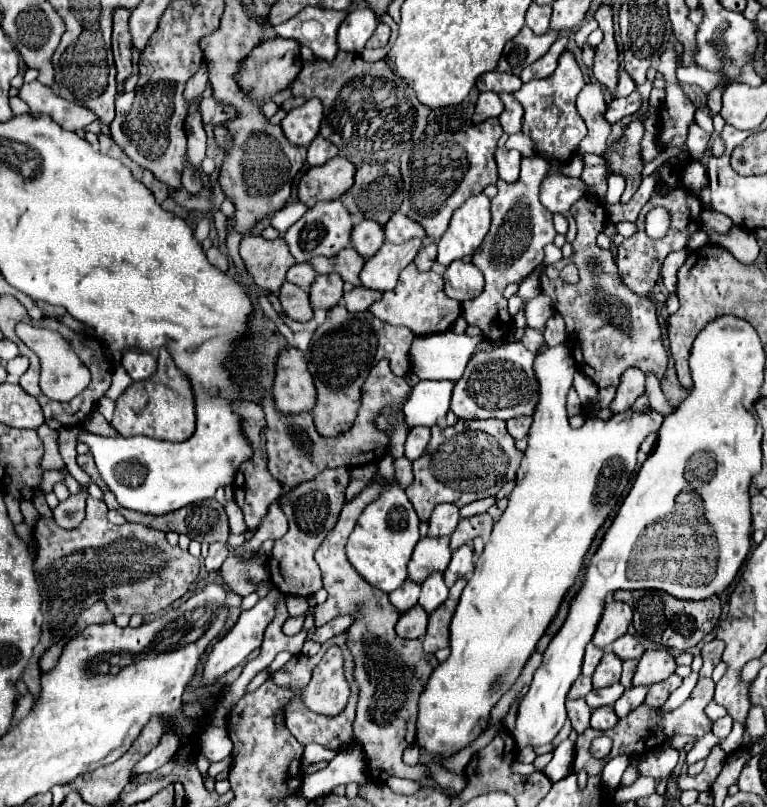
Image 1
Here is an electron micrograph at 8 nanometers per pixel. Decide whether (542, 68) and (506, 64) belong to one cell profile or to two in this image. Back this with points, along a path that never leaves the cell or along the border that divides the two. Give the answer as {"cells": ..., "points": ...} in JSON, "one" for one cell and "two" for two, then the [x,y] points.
{"cells":"two","points":[[520,76],[527,66],[534,64],[541,56],[547,54],[549,48],[555,43],[561,32]]}

